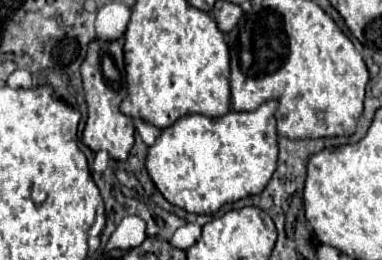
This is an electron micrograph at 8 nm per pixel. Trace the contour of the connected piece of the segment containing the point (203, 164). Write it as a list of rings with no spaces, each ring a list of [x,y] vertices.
[[[269,100],[253,112],[227,112],[219,118],[209,118],[201,114],[191,114],[177,120],[173,126],[165,128],[157,142],[147,152],[147,172],[159,192],[171,204],[195,212],[195,214],[213,214],[223,204],[237,202],[241,198],[259,194],[277,168],[277,132],[275,132],[275,112],[277,102]]]

